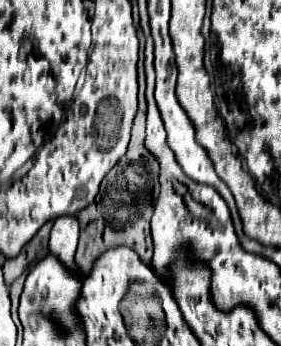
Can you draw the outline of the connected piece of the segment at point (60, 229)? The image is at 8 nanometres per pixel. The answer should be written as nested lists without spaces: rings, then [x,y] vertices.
[[[65,215],[57,217],[55,225],[51,229],[49,249],[53,255],[59,255],[59,259],[67,265],[77,269],[74,261],[74,253],[77,250],[80,235],[80,225],[76,216]]]

